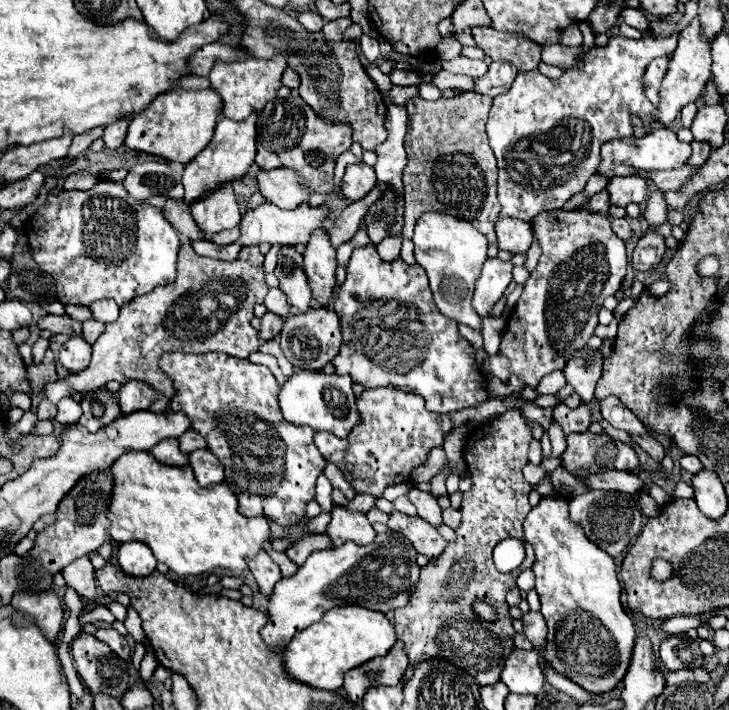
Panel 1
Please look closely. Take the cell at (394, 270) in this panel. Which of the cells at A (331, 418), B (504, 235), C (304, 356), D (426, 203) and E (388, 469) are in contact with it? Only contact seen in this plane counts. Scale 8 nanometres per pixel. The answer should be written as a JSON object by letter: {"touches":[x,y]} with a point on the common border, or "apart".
{"A":{"touches":[344,374]},"B":"apart","C":{"touches":[341,333]},"D":"apart","E":{"touches":[424,399]}}

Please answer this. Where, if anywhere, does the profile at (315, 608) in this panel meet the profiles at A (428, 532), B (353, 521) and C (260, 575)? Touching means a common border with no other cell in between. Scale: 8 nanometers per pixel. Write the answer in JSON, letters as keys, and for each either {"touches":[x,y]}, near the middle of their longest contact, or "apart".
{"A":{"touches":[406,539]},"B":{"touches":[355,543]},"C":{"touches":[274,586]}}

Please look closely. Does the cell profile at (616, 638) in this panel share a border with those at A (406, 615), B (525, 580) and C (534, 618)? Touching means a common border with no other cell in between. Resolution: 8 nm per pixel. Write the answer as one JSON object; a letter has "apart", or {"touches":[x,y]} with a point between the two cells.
{"A":{"touches":[534,552]},"B":{"touches":[534,578]},"C":{"touches":[546,627]}}

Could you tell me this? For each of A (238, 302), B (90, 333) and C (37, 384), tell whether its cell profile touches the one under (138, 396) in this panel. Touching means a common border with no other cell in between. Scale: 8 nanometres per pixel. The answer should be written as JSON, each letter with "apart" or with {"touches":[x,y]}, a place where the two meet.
{"A":{"touches":[148,385]},"B":"apart","C":"apart"}

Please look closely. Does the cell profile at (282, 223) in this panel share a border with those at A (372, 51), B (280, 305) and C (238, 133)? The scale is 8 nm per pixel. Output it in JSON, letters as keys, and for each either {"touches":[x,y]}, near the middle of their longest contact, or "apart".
{"A":"apart","B":"apart","C":"apart"}

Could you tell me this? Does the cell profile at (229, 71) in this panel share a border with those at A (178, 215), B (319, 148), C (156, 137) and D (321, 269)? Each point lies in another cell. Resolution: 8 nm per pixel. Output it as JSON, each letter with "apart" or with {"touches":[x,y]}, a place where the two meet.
{"A":"apart","B":{"touches":[266,103]},"C":{"touches":[219,98]},"D":"apart"}

